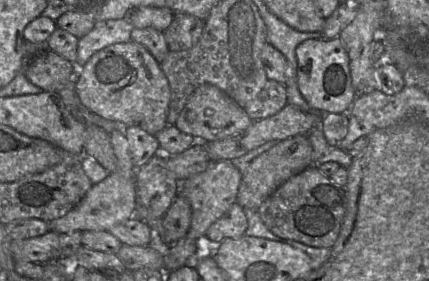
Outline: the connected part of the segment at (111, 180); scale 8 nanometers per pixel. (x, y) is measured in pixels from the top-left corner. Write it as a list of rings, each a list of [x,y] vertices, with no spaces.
[[[120,129],[110,133],[110,141],[118,160],[117,171],[110,174],[101,182],[93,184],[84,198],[71,211],[61,218],[47,222],[50,231],[58,234],[86,231],[105,231],[116,224],[136,216],[138,198],[136,192],[136,172],[133,163],[129,142]]]

